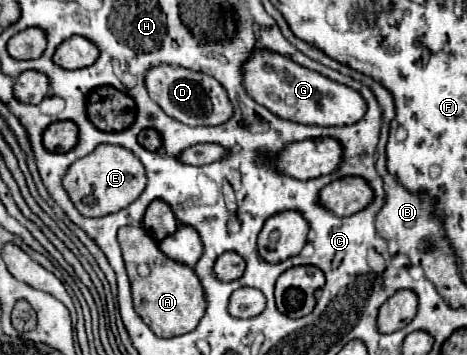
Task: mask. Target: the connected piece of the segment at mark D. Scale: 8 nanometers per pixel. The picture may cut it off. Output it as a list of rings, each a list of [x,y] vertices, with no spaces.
[[[161,64],[147,72],[145,84],[147,84],[149,96],[163,108],[163,112],[187,126],[219,126],[233,116],[233,104],[225,88],[215,78],[203,72]]]

